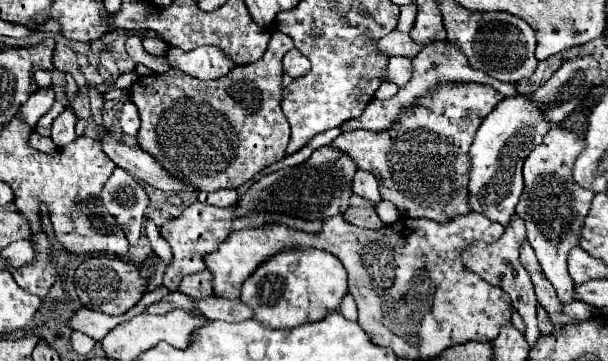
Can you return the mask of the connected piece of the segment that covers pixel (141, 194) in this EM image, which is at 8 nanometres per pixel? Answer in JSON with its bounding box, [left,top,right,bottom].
[100,168,148,246]

